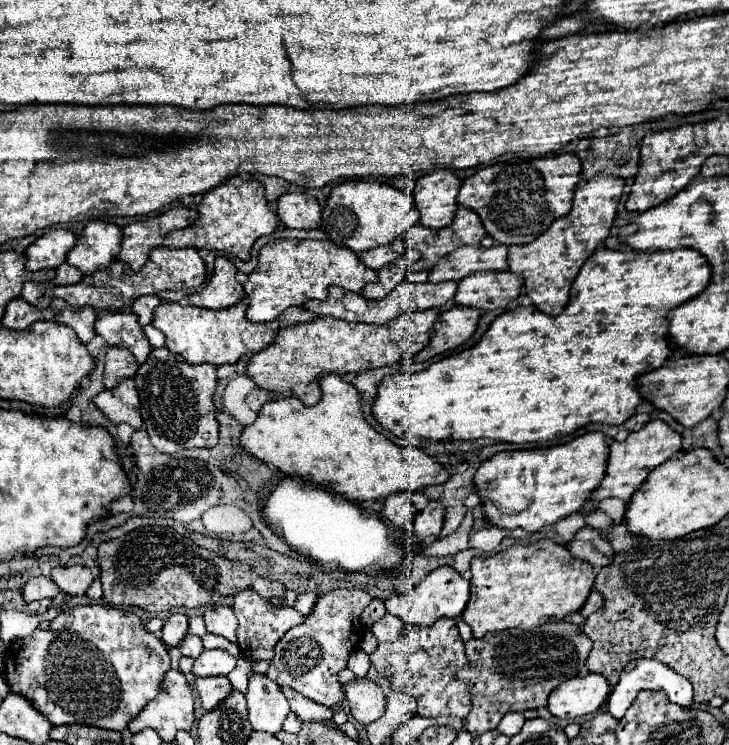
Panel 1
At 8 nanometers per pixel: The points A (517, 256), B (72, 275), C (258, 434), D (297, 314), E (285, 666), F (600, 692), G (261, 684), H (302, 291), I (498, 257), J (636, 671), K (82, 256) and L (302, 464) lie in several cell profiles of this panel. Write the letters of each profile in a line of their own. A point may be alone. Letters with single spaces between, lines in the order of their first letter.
A
B
C L
D
E
F
G
H
I
J
K

